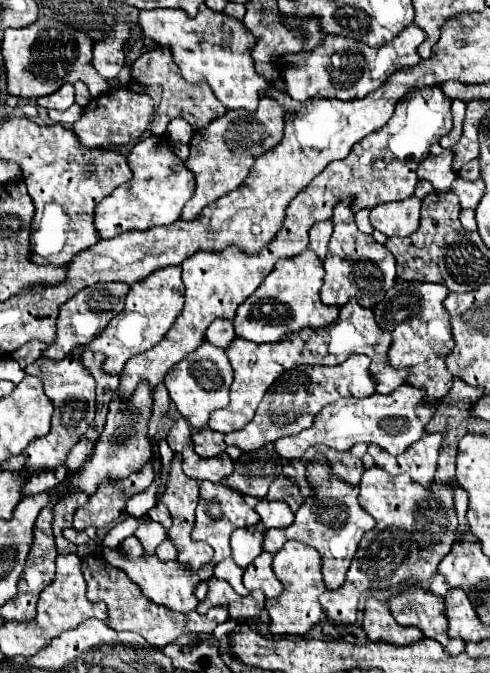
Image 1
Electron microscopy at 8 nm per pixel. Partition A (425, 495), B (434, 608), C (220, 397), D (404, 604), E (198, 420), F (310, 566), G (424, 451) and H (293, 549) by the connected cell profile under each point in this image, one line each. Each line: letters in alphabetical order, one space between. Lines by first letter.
A
B D
C E
F H
G

